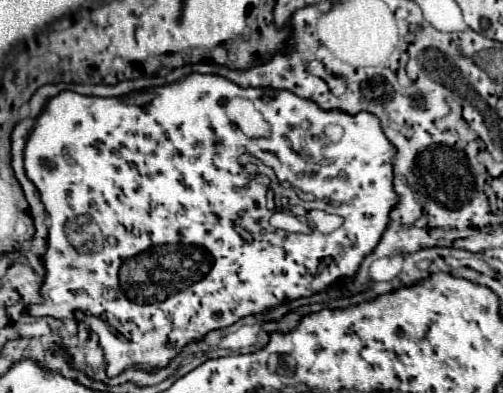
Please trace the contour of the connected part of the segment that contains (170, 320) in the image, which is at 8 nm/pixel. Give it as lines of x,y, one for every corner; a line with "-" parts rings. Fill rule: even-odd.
190,73
184,79
174,81
170,85
154,87
152,103
142,105
142,107
130,105
122,97
90,97
90,95
74,93
74,91
60,91
56,97
50,97
48,103
44,105
42,113
38,115
38,119
34,123
34,129
28,135
26,149
24,149
26,177
36,185
36,189
40,193
40,201
44,203
44,209
48,213
48,223
50,223
50,227
48,227
48,249
44,253
46,275
44,275
44,283
40,287
40,295
44,301
38,305
28,305
26,313
32,317
50,315
54,319
78,319
78,321
82,321
90,333
98,335
98,345
102,347
102,353
106,359
106,375
108,377
118,377
122,371
126,371
130,367
146,369
146,371
158,371
162,367
168,367
170,361
188,343
204,339
212,329
230,327
236,321
240,321
242,317
262,315
262,313
268,313
270,309
282,305
284,301
310,297
310,293
322,293
336,283
350,281
358,273
364,257
370,255
376,249
376,245
382,241
382,235
390,225
390,211
398,205
398,193
394,191
394,155
396,155
396,147
384,135
380,121
374,113
360,111
356,115
350,115
350,113
340,111
340,109
322,109
316,101
302,99
292,91
276,91
270,87
244,87
242,89
240,85
228,81
226,77
220,77
220,75
-
234,97
254,101
258,105
258,111
272,125
272,137
268,141
260,143
260,152
246,150
252,137
244,135
240,131
240,127
236,123
232,123
226,115
226,103
-
334,127
342,129
340,137
330,137
328,131
-
244,153
250,153
254,158
262,161
264,165
274,169
278,179
296,185
300,191
312,193
318,199
330,199
326,205
320,205
318,209
342,215
344,217
342,227
328,233
328,235
320,233
320,231
314,231
310,235
294,235
294,233
286,233
282,229
274,229
270,225
270,221
248,223
248,208
251,206
264,207
266,211
260,215
260,219
270,219
270,211
266,207
266,189
268,189
270,181
264,181
264,179
260,179
260,175
258,177
254,175
254,167
256,167
254,163
242,163
-
104,289
112,289
116,293
116,299
108,301
104,297

